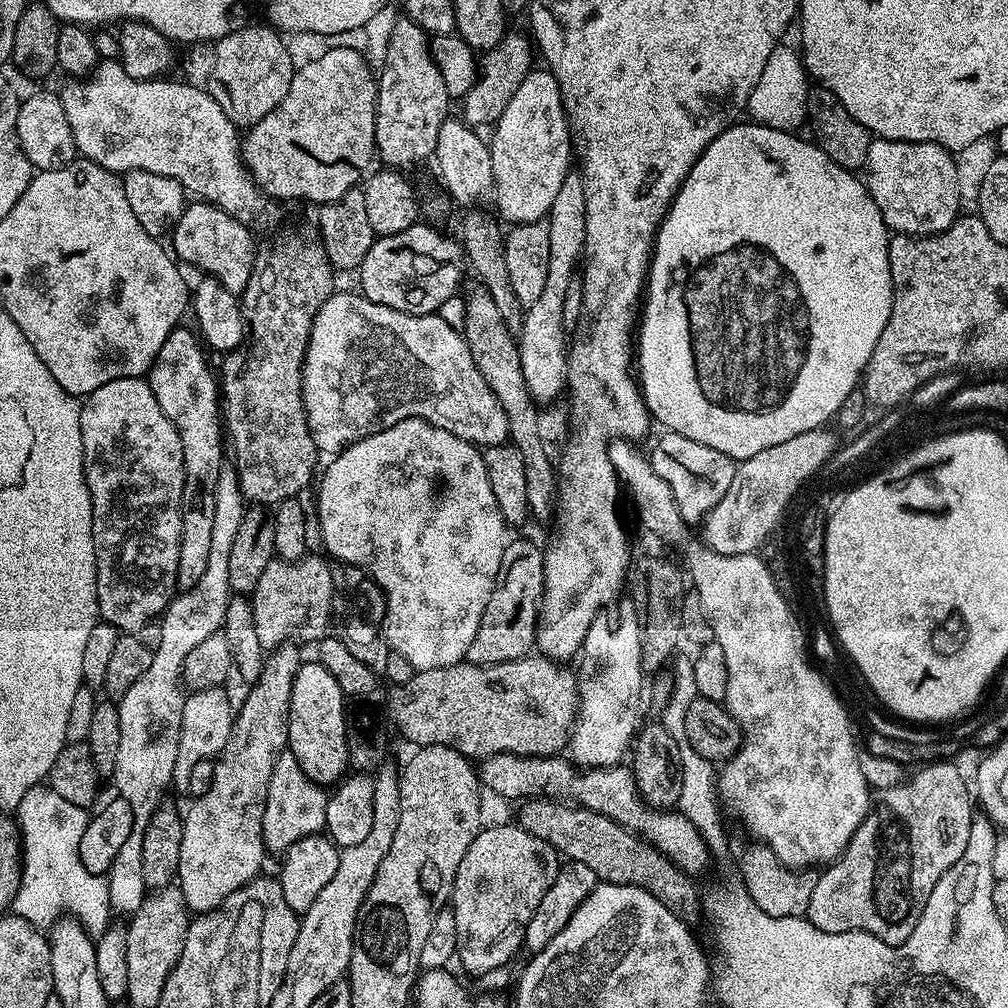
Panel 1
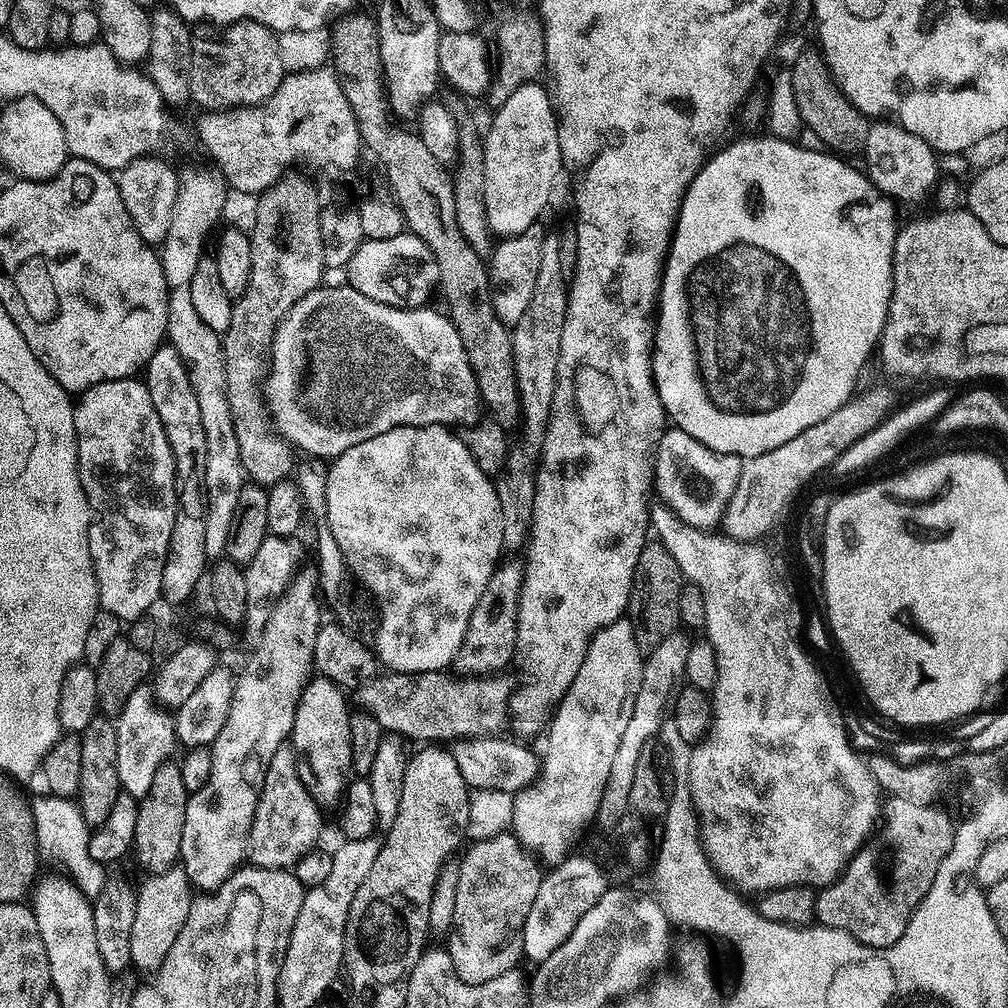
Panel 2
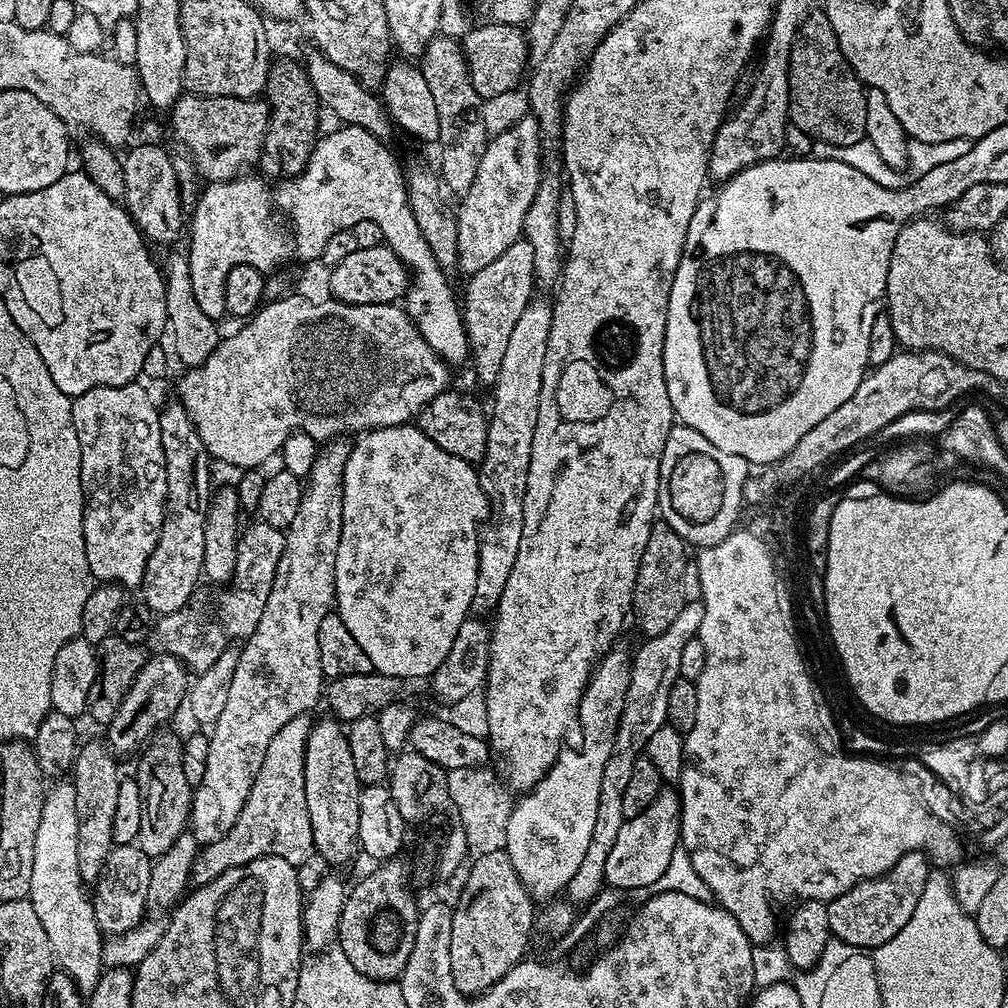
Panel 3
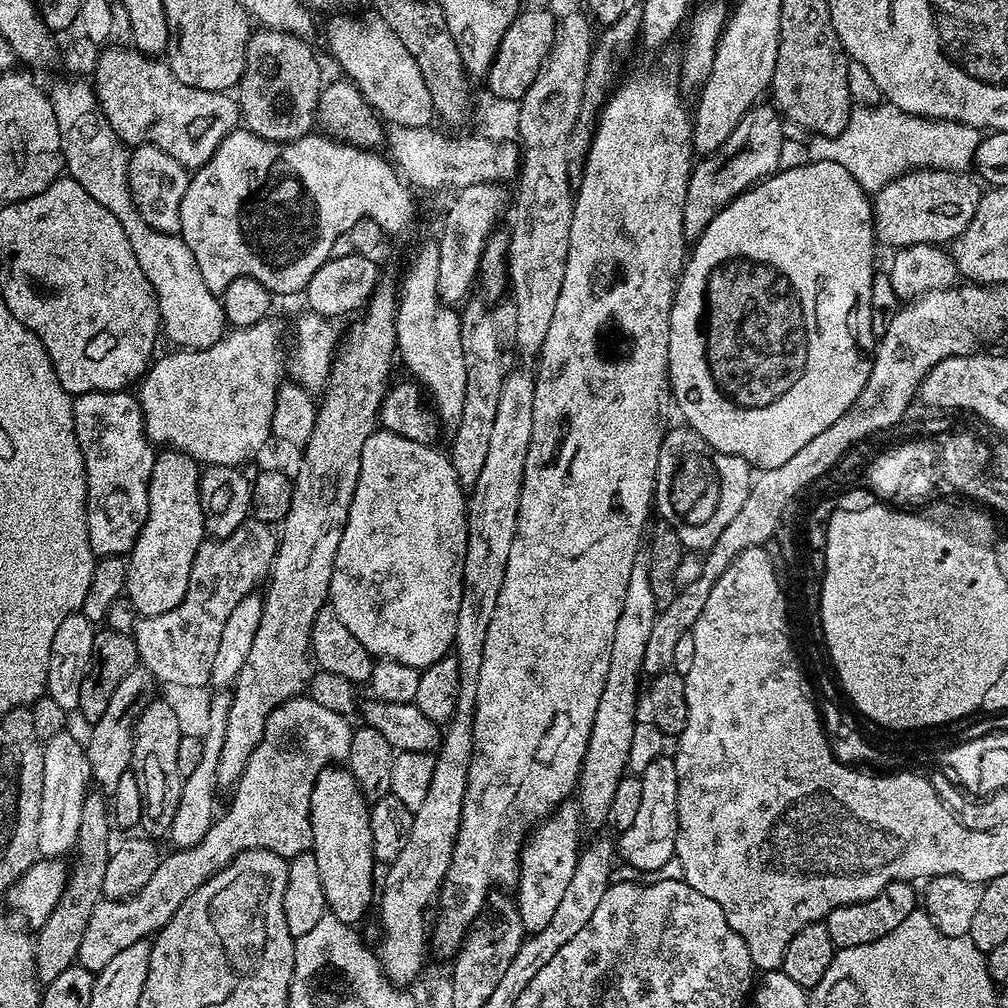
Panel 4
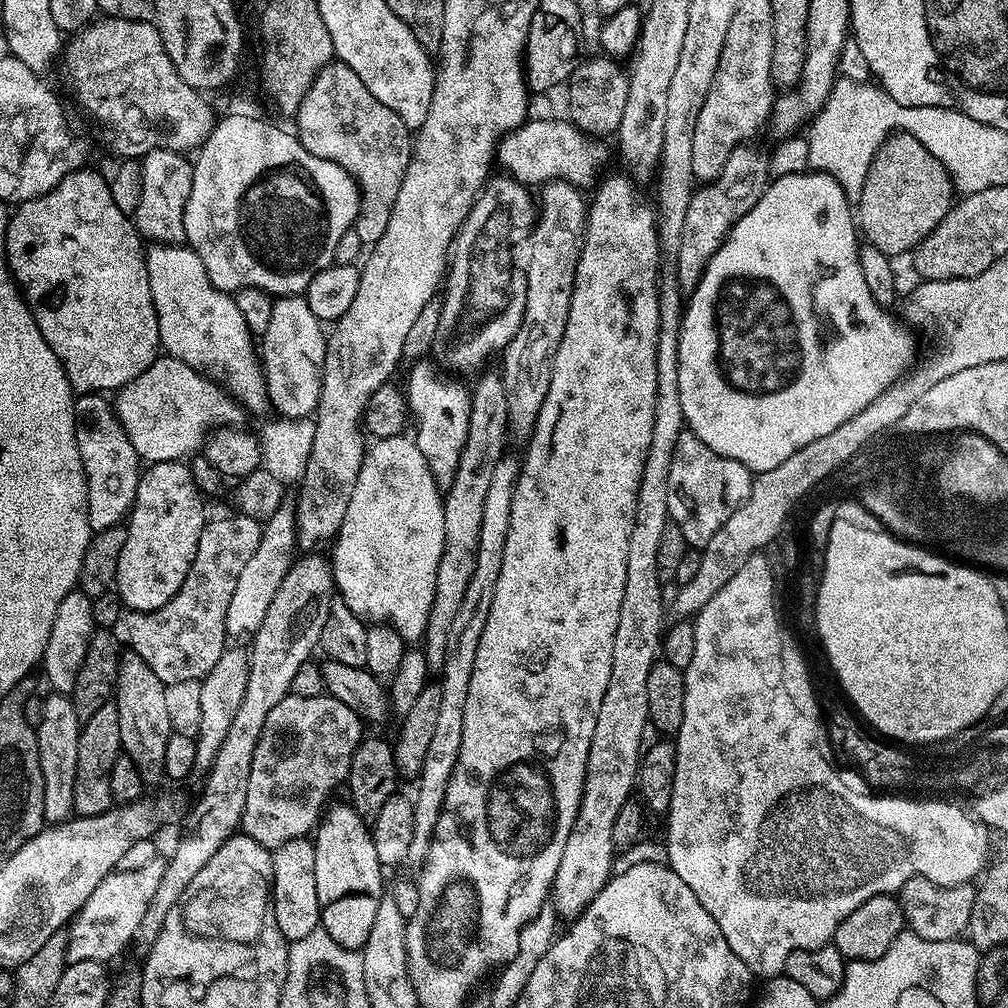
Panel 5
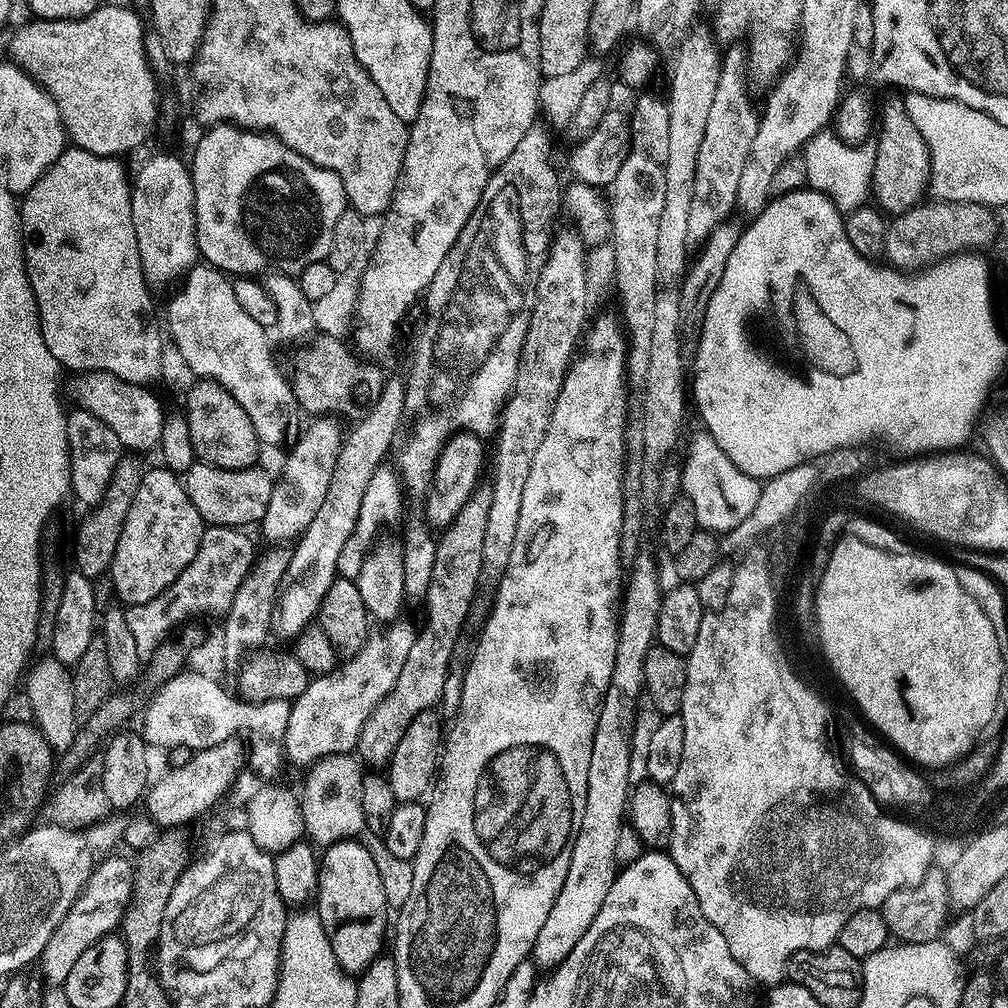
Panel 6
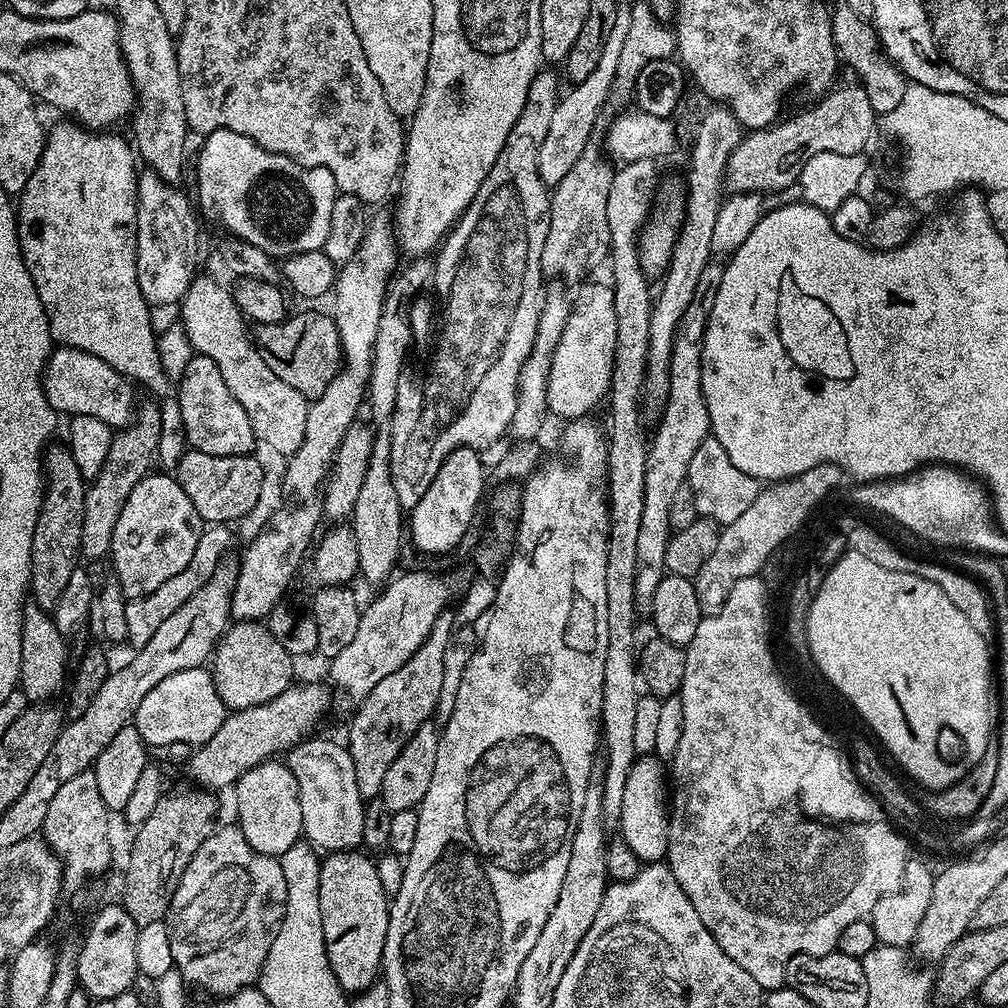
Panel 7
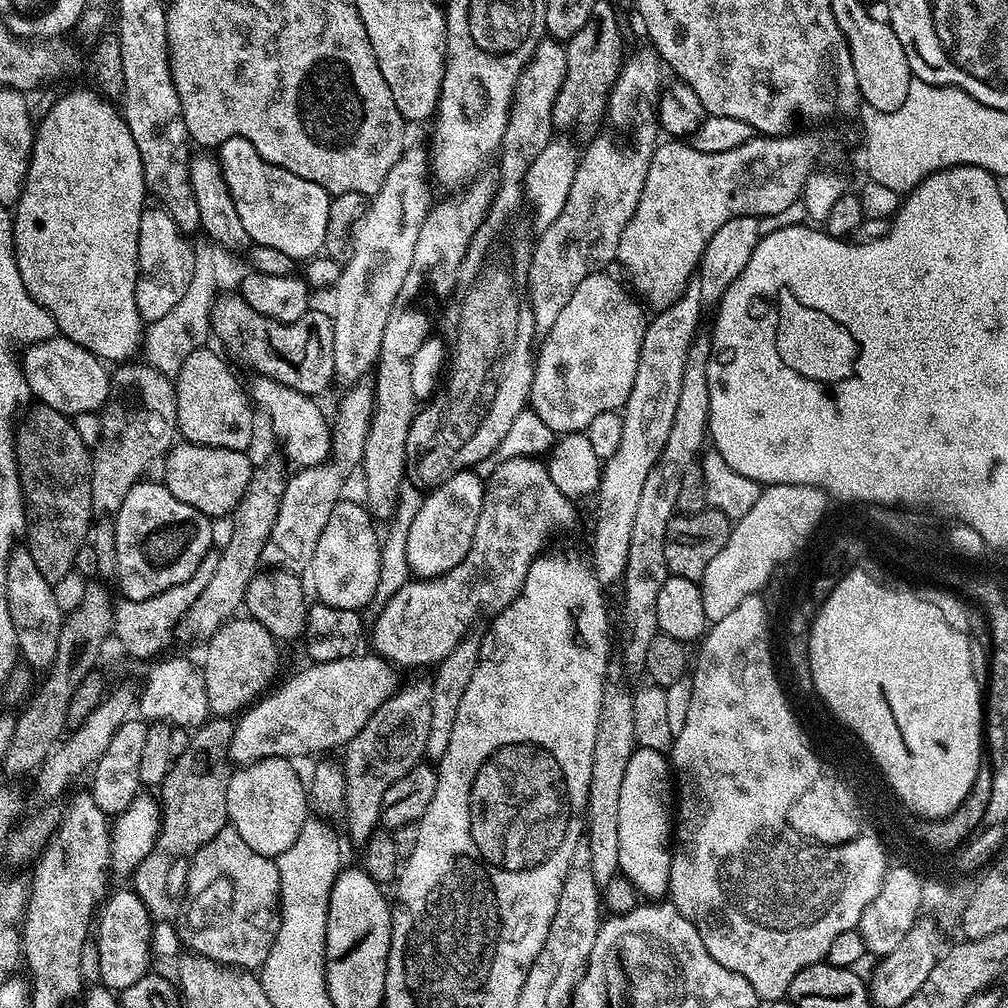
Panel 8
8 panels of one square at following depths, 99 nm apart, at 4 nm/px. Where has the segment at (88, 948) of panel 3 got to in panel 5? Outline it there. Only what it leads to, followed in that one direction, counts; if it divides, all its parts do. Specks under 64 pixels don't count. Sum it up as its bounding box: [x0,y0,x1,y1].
[35,694,82,825]

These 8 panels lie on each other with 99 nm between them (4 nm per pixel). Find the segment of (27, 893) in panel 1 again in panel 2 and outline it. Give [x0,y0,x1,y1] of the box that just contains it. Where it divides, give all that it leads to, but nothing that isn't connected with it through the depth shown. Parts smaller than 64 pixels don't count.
[32,796,108,898]

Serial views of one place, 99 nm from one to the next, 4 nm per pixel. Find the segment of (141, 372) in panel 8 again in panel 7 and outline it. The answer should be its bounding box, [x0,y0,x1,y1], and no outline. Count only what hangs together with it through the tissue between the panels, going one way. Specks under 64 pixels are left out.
[80,403,159,561]

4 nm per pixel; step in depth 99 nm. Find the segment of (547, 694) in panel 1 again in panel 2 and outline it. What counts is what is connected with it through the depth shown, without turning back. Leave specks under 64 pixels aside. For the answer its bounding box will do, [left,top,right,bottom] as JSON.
[355,672,506,742]

